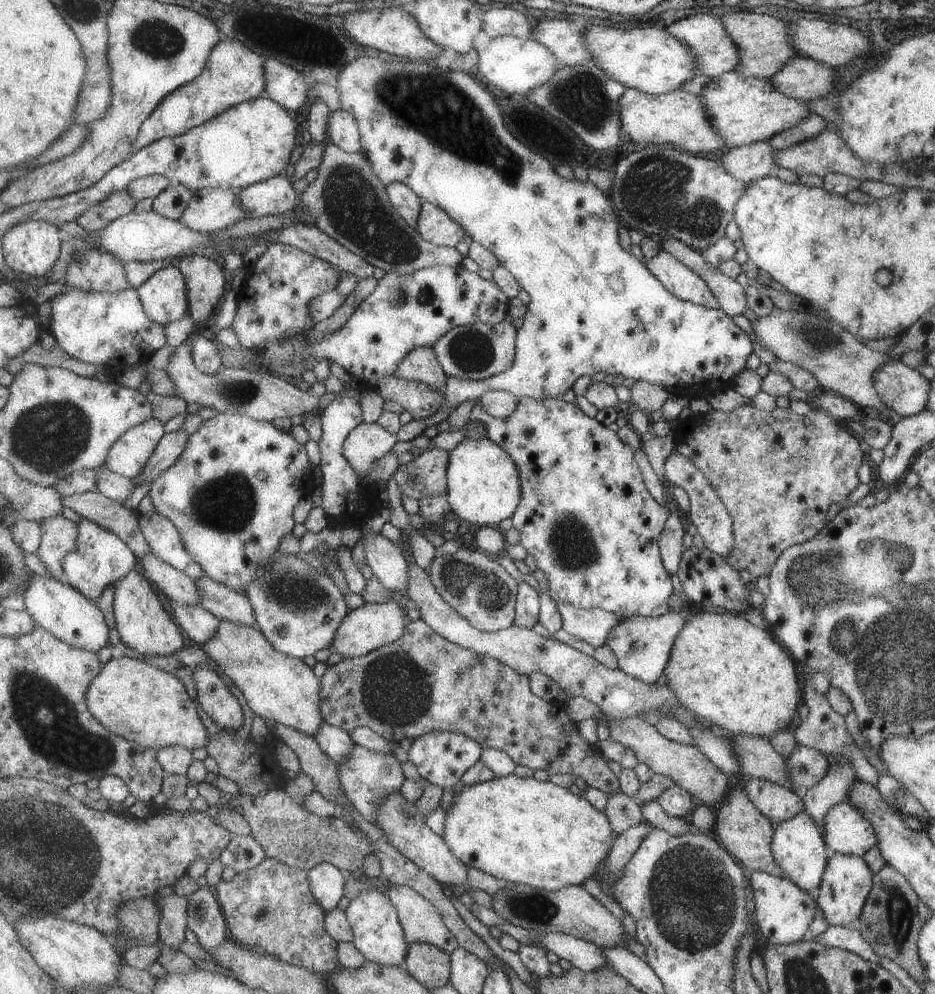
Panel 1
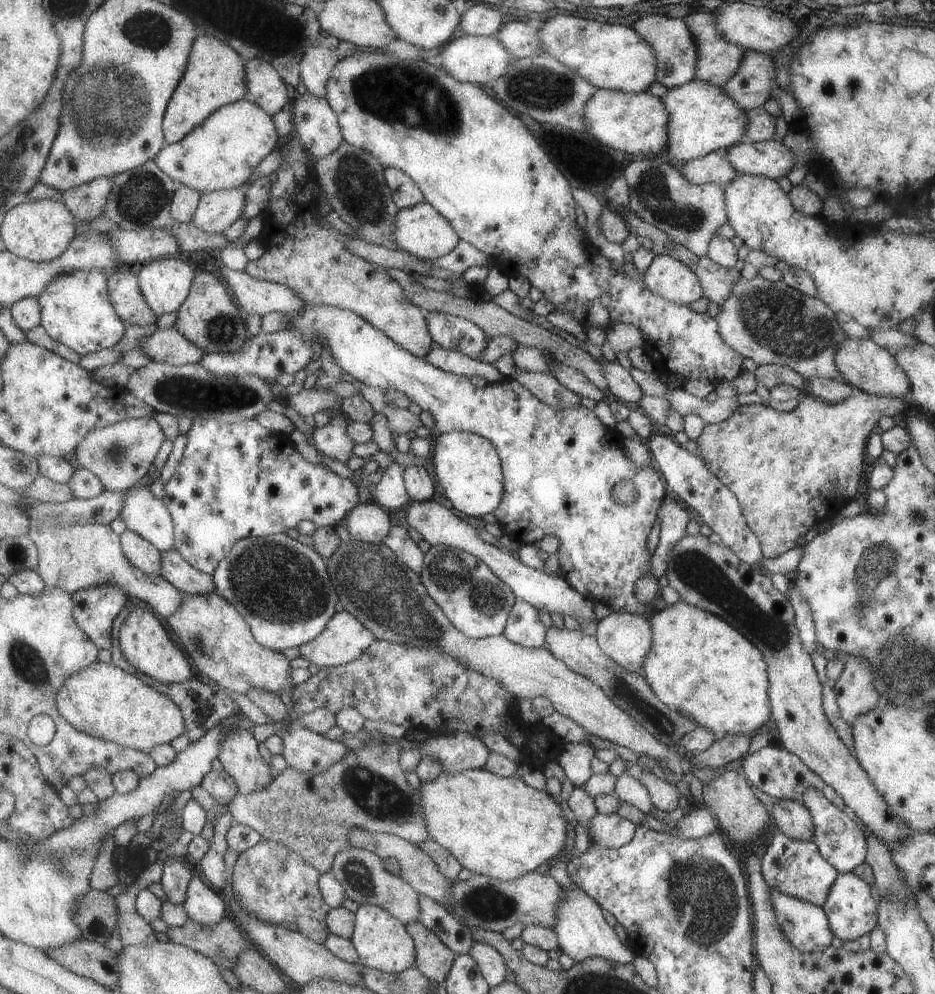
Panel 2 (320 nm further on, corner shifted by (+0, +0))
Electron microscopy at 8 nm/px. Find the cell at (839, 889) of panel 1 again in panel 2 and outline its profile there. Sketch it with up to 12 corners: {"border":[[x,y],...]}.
{"border":[[837,873],[821,907],[845,942],[877,927],[873,888]]}

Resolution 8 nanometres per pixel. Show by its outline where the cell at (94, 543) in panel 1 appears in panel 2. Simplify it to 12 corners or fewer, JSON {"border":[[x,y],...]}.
{"border":[[119,587],[71,594],[78,625],[112,650],[114,622],[130,601]]}

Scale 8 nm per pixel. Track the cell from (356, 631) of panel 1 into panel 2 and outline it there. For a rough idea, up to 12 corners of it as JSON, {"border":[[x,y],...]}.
{"border":[[340,609],[302,658],[321,668],[357,660],[374,632]]}

